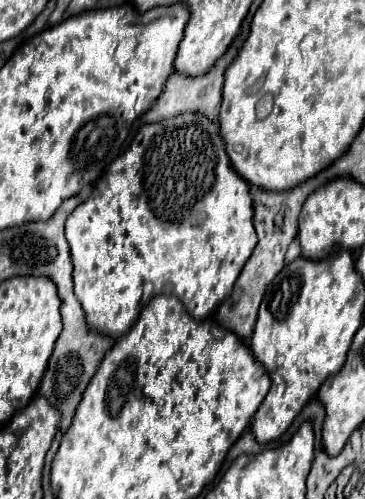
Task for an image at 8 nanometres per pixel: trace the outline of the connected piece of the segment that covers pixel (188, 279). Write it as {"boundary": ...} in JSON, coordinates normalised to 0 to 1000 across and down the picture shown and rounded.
{"boundary":[[[504,224],[493,232],[389,253],[378,261],[378,269],[367,273],[356,297],[334,313],[323,313],[296,333],[290,349],[258,369],[252,393],[236,405],[225,405],[181,441],[181,481],[186,481],[192,505],[203,513],[203,589],[208,589],[214,605],[225,609],[241,653],[274,669],[334,673],[362,657],[362,649],[373,649],[389,617],[427,589],[482,593],[504,609],[504,617],[515,617],[515,629],[532,641],[559,641],[597,617],[597,609],[614,605],[614,597],[630,593],[647,557],[658,553],[668,529],[679,525],[679,513],[690,509],[690,497],[701,493],[707,477],[696,465],[690,437],[696,437],[696,425],[690,425],[690,397],[685,397],[679,365],[658,361],[658,353],[647,353],[647,341],[630,333],[630,321],[614,305],[614,281],[608,281],[608,273],[597,265],[597,248],[586,240],[575,240],[570,232],[542,228],[542,224]]]}

